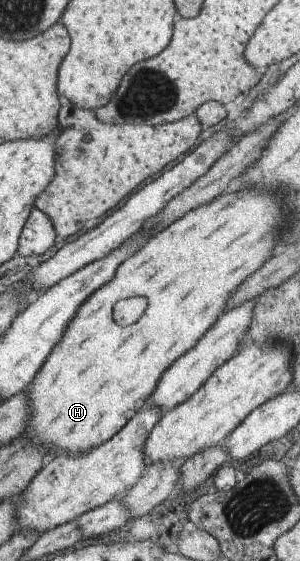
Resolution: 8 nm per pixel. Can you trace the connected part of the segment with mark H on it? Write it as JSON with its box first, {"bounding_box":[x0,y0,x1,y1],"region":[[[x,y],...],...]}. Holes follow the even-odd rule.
{"bounding_box":[21,188,282,457],"region":[[[230,188],[228,192],[217,196],[215,200],[186,212],[180,219],[171,223],[167,228],[160,230],[156,235],[144,242],[133,254],[124,258],[116,266],[112,277],[98,289],[95,289],[76,308],[73,316],[68,320],[60,339],[52,346],[50,353],[38,368],[34,379],[24,389],[28,399],[29,416],[27,417],[27,422],[21,435],[25,436],[36,446],[43,446],[48,451],[46,457],[59,456],[60,454],[69,456],[84,454],[92,448],[99,446],[101,443],[108,441],[110,436],[114,435],[138,410],[146,406],[146,401],[148,401],[148,397],[152,393],[156,382],[160,379],[160,376],[169,364],[172,364],[178,357],[184,355],[184,352],[188,351],[200,339],[200,335],[214,323],[214,319],[222,311],[224,301],[230,295],[230,291],[234,289],[234,285],[238,285],[252,271],[256,271],[264,263],[264,259],[272,253],[274,243],[270,241],[270,237],[274,239],[278,221],[282,221],[282,207],[278,205],[278,197],[272,195],[272,193],[252,193],[252,191],[246,191],[244,193],[244,191],[246,191],[246,188],[244,190],[236,189],[236,191]],[[130,297],[144,297],[146,299],[146,307],[144,307],[142,315],[136,319],[136,323],[130,323],[130,325],[124,326],[118,325],[112,318],[112,307],[114,307],[114,303],[119,299],[130,299]]]}

